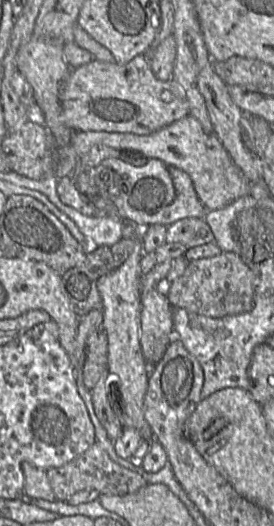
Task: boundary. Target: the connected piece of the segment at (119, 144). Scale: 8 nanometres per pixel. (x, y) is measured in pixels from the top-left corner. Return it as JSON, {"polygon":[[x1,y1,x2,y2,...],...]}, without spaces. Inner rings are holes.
{"polygon":[[192,114,165,126,151,134,107,131,74,131,68,145,57,147,57,166,54,176,58,179,74,176,79,168,80,157,94,145,106,145,116,150,133,152,132,155,144,159,157,158,188,173,195,191,207,211,221,209,237,199,249,195,249,183,234,163,216,134,208,134]]}

